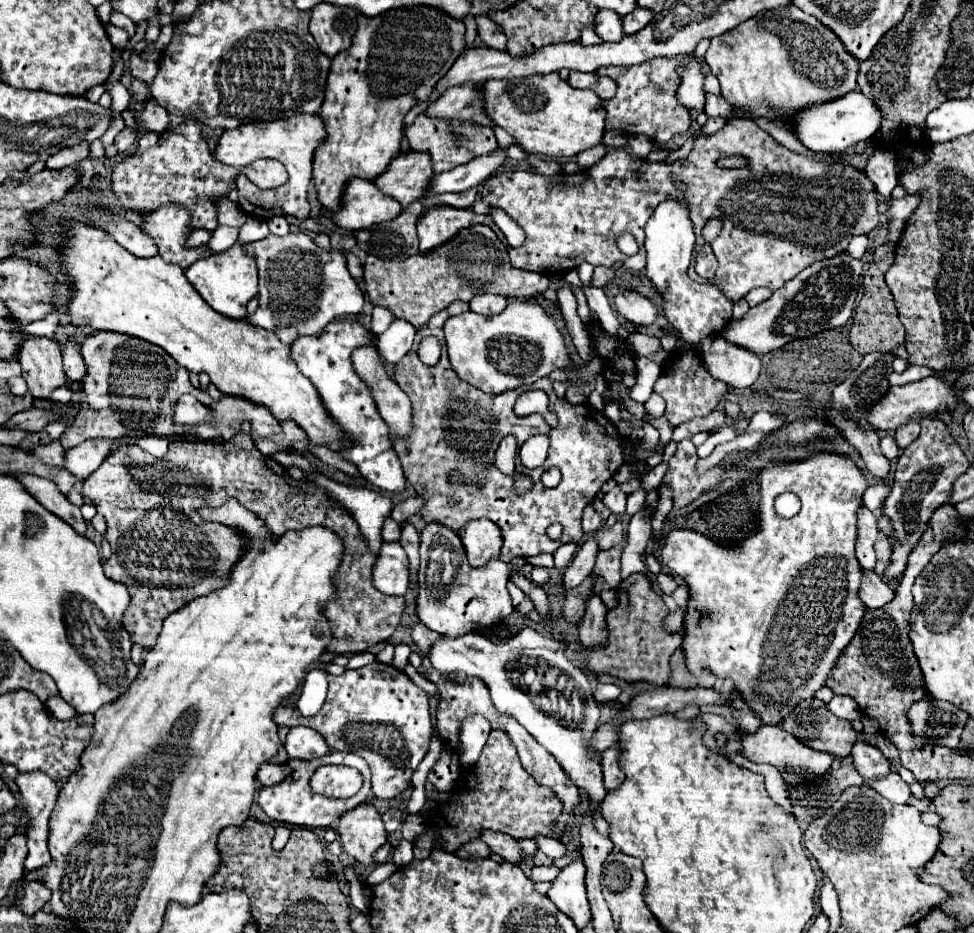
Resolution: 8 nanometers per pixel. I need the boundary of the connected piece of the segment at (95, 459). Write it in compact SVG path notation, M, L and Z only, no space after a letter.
M93 438L93 440L85 440L83 444L79 444L77 448L71 448L69 452L65 452L65 468L77 478L77 480L85 480L89 474L93 474L103 460L127 446L129 442L119 440L119 438Z

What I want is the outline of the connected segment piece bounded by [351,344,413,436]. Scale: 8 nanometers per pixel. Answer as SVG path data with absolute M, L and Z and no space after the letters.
M359 346L353 350L353 368L361 380L371 390L371 396L375 400L375 406L381 414L381 418L387 422L391 434L405 436L411 432L411 404L405 392L393 382L393 378L385 372L379 354L375 352L375 346Z

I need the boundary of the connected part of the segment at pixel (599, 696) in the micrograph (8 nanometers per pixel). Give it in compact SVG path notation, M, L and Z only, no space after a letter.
M599 682L597 690L595 690L595 700L599 704L609 704L609 702L615 702L619 698L619 694L621 694L619 686L615 686L615 684L601 684Z

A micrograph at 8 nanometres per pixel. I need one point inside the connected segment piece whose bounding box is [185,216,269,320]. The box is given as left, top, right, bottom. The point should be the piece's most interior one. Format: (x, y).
(228, 281)

